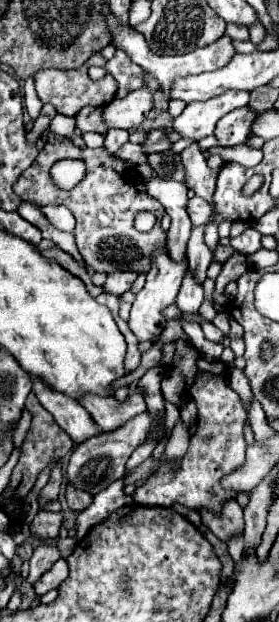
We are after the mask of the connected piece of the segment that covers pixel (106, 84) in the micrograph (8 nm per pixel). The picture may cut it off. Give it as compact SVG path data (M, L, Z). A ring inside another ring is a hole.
M101 54L91 56L79 70L41 70L35 74L35 90L41 102L49 102L55 106L55 110L63 116L77 116L77 112L83 106L105 106L115 98L117 82L105 74L101 80L91 80L87 70L91 66L105 66L105 60Z

